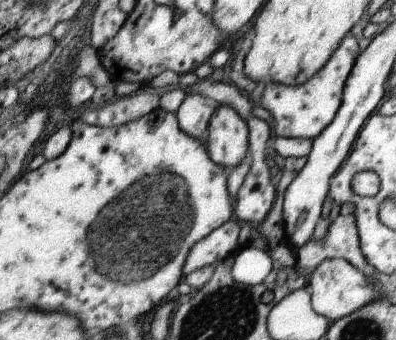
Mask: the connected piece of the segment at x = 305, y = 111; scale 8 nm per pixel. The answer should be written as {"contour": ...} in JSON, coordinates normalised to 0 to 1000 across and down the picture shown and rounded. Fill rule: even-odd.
{"contour":[[[874,100],[861,109],[851,144],[836,156],[826,185],[790,226],[780,226],[770,244],[715,250],[682,241],[669,250],[667,265],[652,262],[641,297],[674,324],[694,359],[692,397],[788,412],[808,385],[816,385],[856,321],[871,235],[904,159],[907,144],[896,109]]]}

